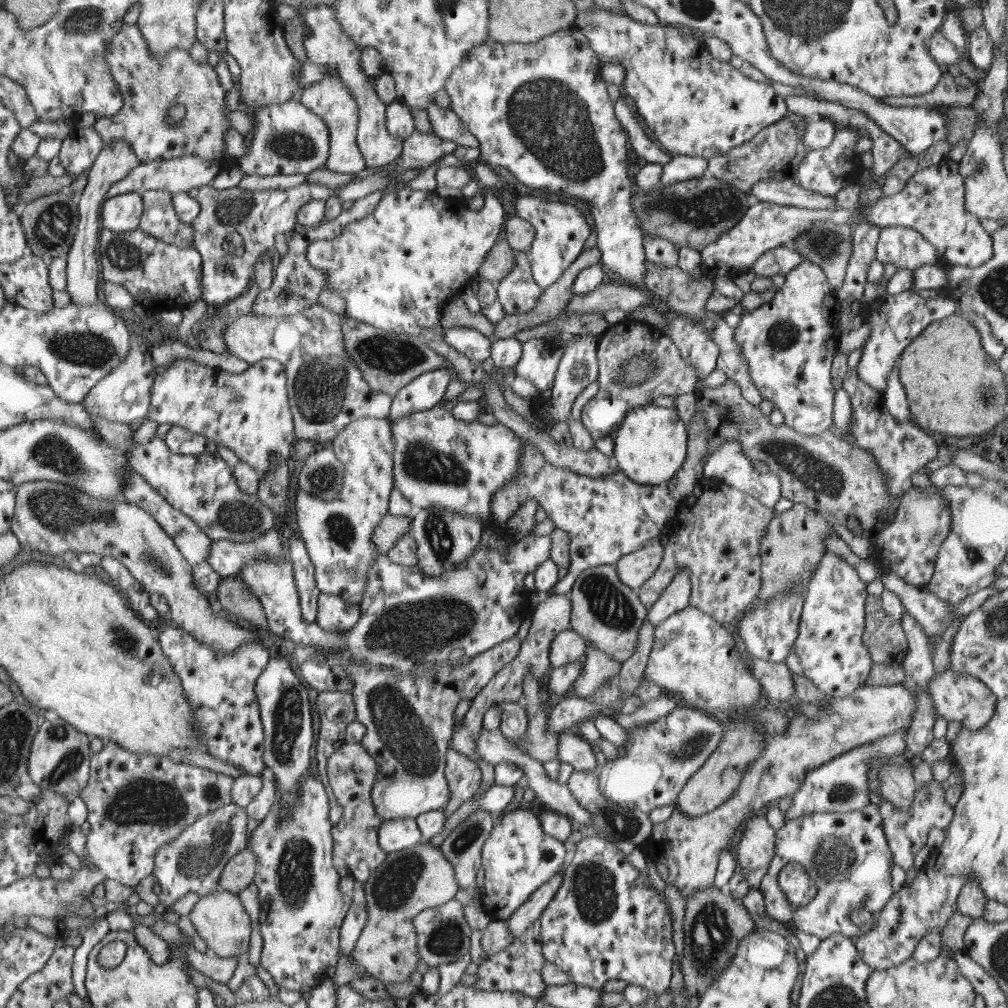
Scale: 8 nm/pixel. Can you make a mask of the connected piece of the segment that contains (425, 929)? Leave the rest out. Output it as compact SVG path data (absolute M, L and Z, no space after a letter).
M453 899L441 906L426 909L414 919L414 923L417 928L417 948L421 951L422 960L429 967L456 962L468 954L472 927L468 925L465 906L458 900Z

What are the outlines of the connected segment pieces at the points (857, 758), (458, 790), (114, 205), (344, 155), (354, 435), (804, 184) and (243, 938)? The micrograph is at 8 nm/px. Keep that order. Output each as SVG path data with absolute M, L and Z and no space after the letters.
M898 729L870 743L864 743L848 752L834 757L830 762L811 770L804 779L802 786L792 798L792 804L784 812L786 820L798 818L813 812L852 812L870 804L868 790L868 774L874 762L884 762L886 757L901 761L902 752L906 750L906 729Z
M449 748L448 762L445 766L445 776L451 789L449 806L444 807L443 813L449 817L472 796L475 796L482 784L481 766L473 757L464 756Z
M127 192L106 198L101 208L101 224L112 232L130 232L140 228L144 214L141 193Z
M330 76L319 82L310 83L304 87L299 99L329 126L331 146L325 169L338 174L355 174L367 169L365 159L357 145L358 103L345 81L340 77Z
M366 418L356 420L344 429L333 441L330 447L338 456L342 469L345 470L344 486L337 499L321 500L304 490L291 492L296 501L296 524L298 534L306 544L309 556L314 564L316 586L322 593L339 595L342 600L358 605L365 600L365 591L369 582L369 572L381 553L372 544L372 531L380 523L382 517L389 512L389 500L394 492L394 454L397 448L392 426L388 419Z
M836 127L834 140L825 149L810 150L798 166L798 171L792 176L794 183L803 189L816 191L822 195L838 194L842 188L859 182L865 171L860 154L856 152L856 143L863 136L863 132L851 127Z
M217 890L213 894L200 897L200 901L192 908L190 921L196 928L200 938L204 939L209 951L214 951L216 956L230 958L230 956L241 956L247 959L248 950L250 950L250 936L252 936L252 920L243 908L238 896L230 891Z

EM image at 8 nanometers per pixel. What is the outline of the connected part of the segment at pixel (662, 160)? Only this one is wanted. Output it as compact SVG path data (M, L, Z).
M620 96L615 102L614 108L618 108L618 120L622 120L622 124L626 124L626 130L630 132L630 145L634 148L636 156L641 158L642 162L658 164L662 167L668 164L672 159L672 153L670 151L664 153L645 135L643 128L631 113L623 96Z

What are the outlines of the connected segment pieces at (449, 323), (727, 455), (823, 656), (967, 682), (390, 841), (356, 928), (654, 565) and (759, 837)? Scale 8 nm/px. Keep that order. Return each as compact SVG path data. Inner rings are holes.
M465 297L454 298L447 303L446 308L441 312L441 324L443 328L456 326L478 329L486 337L494 336L494 324L482 312L472 312L465 302Z
M737 441L725 443L709 453L703 475L733 485L772 510L781 498L780 477L774 472L760 473L754 469Z
M827 551L806 586L799 633L785 665L792 673L804 675L824 695L844 697L865 686L875 660L862 643L865 604L871 586L858 578L858 571L841 555Z
M951 667L938 676L934 674L926 684L926 691L930 693L936 716L940 715L948 722L958 721L960 726L970 731L986 727L996 709L996 696L986 684L974 676L954 672Z
M414 818L392 819L382 822L378 844L386 853L405 851L423 841L420 826Z
M356 882L351 892L352 905L349 908L349 915L345 917L341 926L340 949L346 958L352 960L352 952L356 940L361 935L362 929L368 920L368 902L362 884Z
M654 540L640 550L621 556L614 564L620 579L633 590L644 586L661 568L665 547Z
M763 814L750 816L740 844L738 862L740 871L749 880L752 889L759 889L775 855L776 830Z

